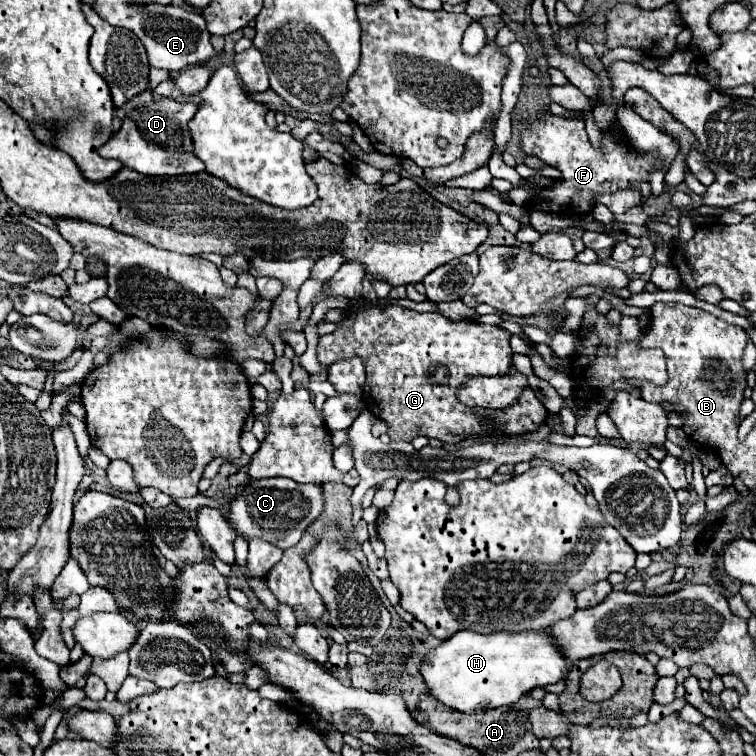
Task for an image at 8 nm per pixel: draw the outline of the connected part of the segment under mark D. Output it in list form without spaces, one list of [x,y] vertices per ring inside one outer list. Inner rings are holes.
[[[146,90],[142,94],[142,102],[134,104],[132,100],[132,104],[116,108],[116,116],[122,118],[122,126],[104,146],[100,146],[98,152],[100,156],[120,160],[126,168],[138,170],[146,176],[178,176],[202,172],[204,162],[194,156],[194,144],[188,130],[188,122],[194,114],[196,104],[172,102],[172,98],[160,98],[156,92]]]

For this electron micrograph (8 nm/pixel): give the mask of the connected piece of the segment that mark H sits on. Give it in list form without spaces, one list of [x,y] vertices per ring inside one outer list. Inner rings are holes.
[[[460,630],[426,652],[420,674],[438,702],[450,710],[468,714],[514,704],[532,688],[544,688],[566,678],[568,668],[568,660],[544,630],[526,634],[496,632],[490,636]]]

